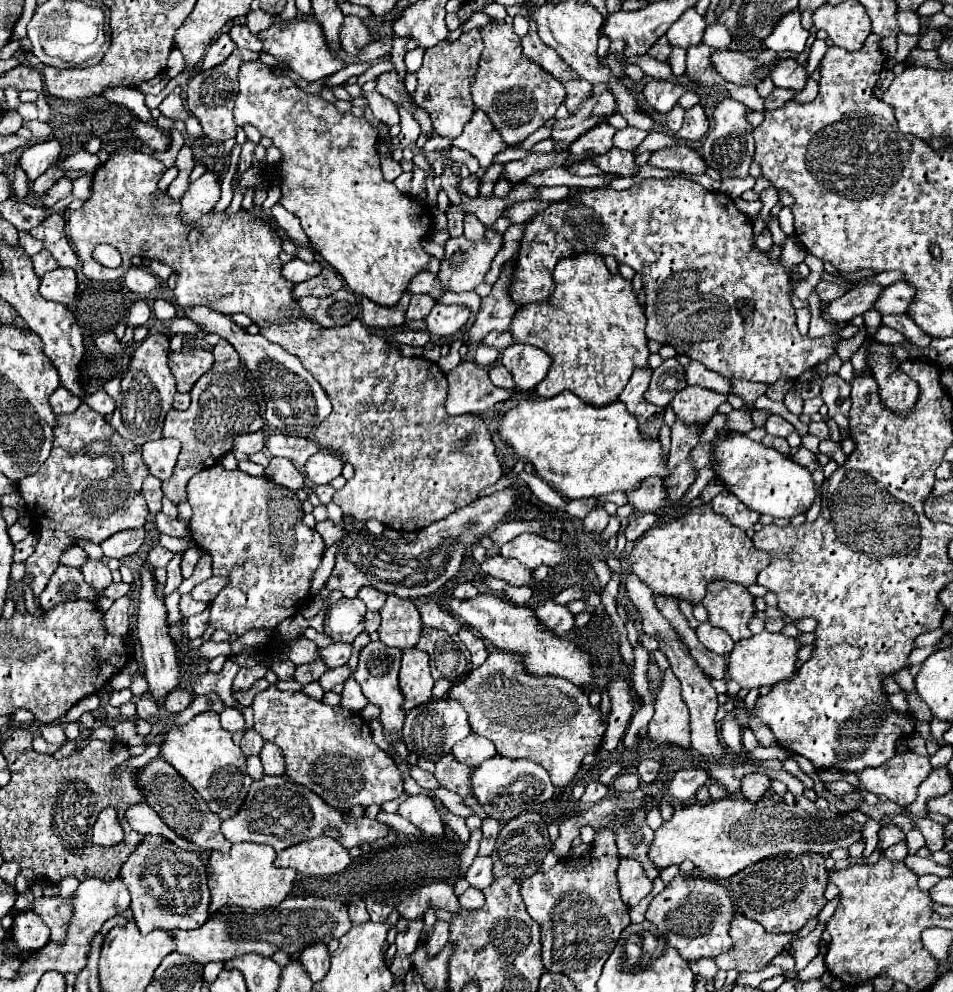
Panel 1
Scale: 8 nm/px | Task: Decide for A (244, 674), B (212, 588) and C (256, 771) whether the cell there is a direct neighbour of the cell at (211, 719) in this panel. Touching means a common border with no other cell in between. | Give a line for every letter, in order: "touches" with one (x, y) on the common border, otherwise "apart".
A: apart
B: apart
C: touches (247, 771)

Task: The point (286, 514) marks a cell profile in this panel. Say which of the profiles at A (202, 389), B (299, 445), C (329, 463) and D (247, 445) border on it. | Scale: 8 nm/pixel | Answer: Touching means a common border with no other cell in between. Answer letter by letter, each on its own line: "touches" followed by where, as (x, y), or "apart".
A: touches (196, 474)
B: apart
C: apart
D: apart

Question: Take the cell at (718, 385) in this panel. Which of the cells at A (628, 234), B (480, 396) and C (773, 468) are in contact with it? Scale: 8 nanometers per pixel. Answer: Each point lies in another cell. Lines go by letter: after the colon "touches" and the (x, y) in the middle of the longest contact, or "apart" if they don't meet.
A: touches (711, 370)
B: apart
C: apart

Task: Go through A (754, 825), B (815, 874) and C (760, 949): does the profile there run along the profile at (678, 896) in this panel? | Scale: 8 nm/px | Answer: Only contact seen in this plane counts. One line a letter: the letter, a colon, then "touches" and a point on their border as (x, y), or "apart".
A: touches (708, 876)
B: touches (732, 896)
C: touches (730, 937)

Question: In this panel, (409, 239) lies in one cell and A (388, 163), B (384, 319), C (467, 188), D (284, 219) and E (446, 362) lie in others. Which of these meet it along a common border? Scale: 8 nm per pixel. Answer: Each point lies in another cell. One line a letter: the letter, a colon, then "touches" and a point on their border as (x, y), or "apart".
A: touches (382, 172)
B: touches (381, 305)
C: apart
D: touches (299, 221)
E: apart

